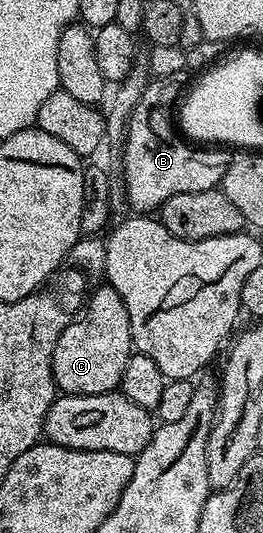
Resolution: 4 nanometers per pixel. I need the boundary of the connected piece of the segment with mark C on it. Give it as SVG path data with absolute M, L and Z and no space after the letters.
M100 284L88 296L81 315L71 321L61 339L57 339L51 364L56 386L64 394L114 393L120 388L125 363L129 363L132 352L129 311L125 311L125 303L112 285Z

